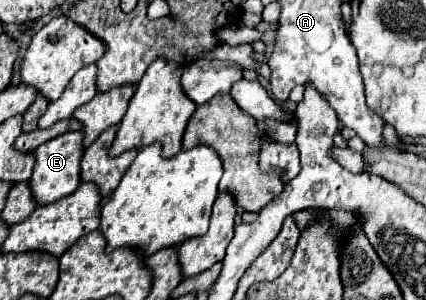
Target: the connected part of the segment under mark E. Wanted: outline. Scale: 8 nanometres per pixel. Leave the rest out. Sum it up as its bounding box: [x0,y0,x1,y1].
[30,133,82,205]

